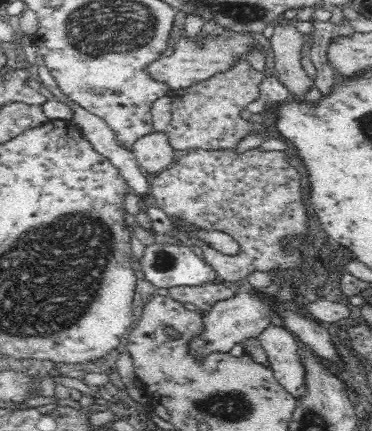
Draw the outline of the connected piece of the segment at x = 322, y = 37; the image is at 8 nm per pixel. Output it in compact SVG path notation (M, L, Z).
M310 18L310 22L314 24L314 44L310 50L310 60L316 66L316 84L334 84L334 66L330 66L330 58L328 58L328 48L330 48L330 40L336 38L352 38L356 34L356 30L350 24L336 24L336 22L318 22L314 18Z

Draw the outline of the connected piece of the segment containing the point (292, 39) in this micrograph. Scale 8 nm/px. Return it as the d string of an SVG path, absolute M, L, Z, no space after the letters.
M280 26L276 28L274 38L270 38L274 56L276 56L276 70L280 80L290 88L290 94L306 94L310 86L310 78L306 76L304 68L300 66L300 50L304 44L304 36L294 26Z

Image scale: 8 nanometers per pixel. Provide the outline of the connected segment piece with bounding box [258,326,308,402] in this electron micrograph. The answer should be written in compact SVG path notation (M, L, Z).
M286 328L266 330L260 334L260 346L266 352L270 372L274 374L276 382L296 400L302 402L308 396L308 382L306 382L306 366L300 356L298 338L288 332Z

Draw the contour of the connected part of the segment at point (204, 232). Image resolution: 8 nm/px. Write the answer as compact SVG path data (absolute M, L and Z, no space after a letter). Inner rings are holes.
M170 216L170 220L172 220L172 226L176 228L176 232L190 238L192 242L200 242L200 244L208 246L210 250L216 250L216 252L220 252L224 256L240 254L240 248L242 248L240 242L232 234L228 234L224 230L196 226L196 224L180 218L180 216Z

